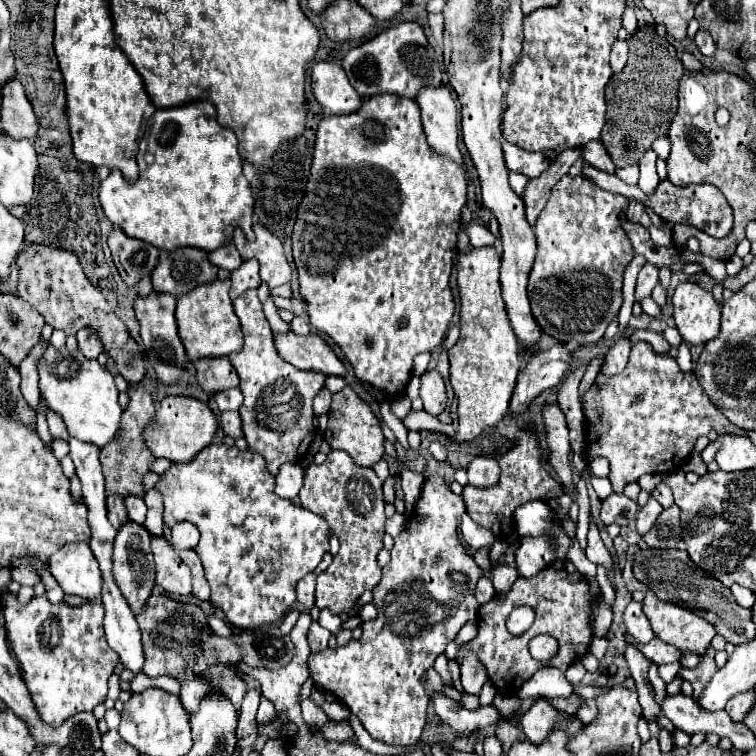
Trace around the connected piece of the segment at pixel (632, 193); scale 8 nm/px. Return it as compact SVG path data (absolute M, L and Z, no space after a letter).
M585 164L585 168L583 168L583 176L595 180L595 184L599 184L603 190L619 192L619 194L627 196L629 200L635 200L635 202L641 202L643 206L649 206L655 214L659 214L665 222L669 222L673 226L675 224L697 226L697 228L703 228L713 238L723 238L723 236L727 236L727 232L731 232L733 208L727 204L727 198L713 184L675 186L675 184L669 184L669 180L661 180L653 194L645 194L639 186L629 186L623 180L619 180L617 176L607 174L607 172L601 172L601 170L597 170L597 168L589 166L589 164Z

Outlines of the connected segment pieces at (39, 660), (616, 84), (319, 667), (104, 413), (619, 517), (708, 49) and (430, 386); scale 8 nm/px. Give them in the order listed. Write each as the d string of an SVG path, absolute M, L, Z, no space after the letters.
M15 594L3 596L3 616L7 638L13 644L13 650L23 668L23 680L33 696L33 702L41 714L41 718L51 724L59 726L69 716L77 712L91 712L97 704L101 704L107 696L107 678L113 674L113 668L119 662L113 648L107 644L103 636L103 604L101 602L85 602L81 606L51 604L45 596L35 596L27 606L21 606L15 600Z
M639 26L627 40L629 60L619 76L611 76L605 88L607 100L607 122L601 132L601 142L611 154L617 168L639 164L643 152L651 150L657 138L667 136L667 128L677 108L677 88L685 74L681 58L667 38L659 36L655 26Z
M429 474L417 500L415 514L409 518L405 530L395 538L391 562L383 568L381 582L371 590L373 604L379 612L377 618L363 622L363 636L359 640L337 648L335 654L331 648L327 648L317 656L311 656L307 662L317 688L333 692L351 712L359 716L367 732L385 744L411 746L419 742L429 704L427 692L423 692L419 678L433 666L435 658L445 652L447 642L455 638L459 628L477 618L479 602L473 600L473 588L483 576L483 570L457 538L459 512L465 512L461 496L455 496L439 474Z
M49 346L45 356L39 360L39 388L47 406L63 416L69 428L69 436L75 436L77 440L95 444L99 448L115 438L115 432L121 424L123 406L117 400L119 390L115 386L113 374L97 360L83 358L79 362L79 352L63 354Z
M611 494L609 498L603 500L601 520L605 526L609 526L609 524L627 526L635 514L637 514L637 504L631 498L627 498L625 494Z
M699 30L699 32L695 34L695 44L699 46L699 50L701 50L703 56L713 56L713 52L715 52L715 42L713 42L713 38L711 38L709 32Z
M429 370L429 372L423 372L419 378L421 378L419 396L425 404L425 410L431 416L441 414L447 408L447 390L445 390L443 376L437 370Z

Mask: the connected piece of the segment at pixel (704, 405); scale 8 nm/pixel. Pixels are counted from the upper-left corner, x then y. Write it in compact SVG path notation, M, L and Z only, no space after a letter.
M637 342L633 346L629 364L621 374L615 374L611 378L599 376L594 380L591 390L583 398L583 412L589 424L585 456L587 460L591 460L591 456L605 456L611 462L609 480L615 492L623 492L625 484L639 480L643 474L667 474L679 470L693 452L697 438L709 434L711 428L715 428L717 432L741 434L741 428L733 426L707 398L693 372L681 372L677 362L669 354L657 354L649 342Z

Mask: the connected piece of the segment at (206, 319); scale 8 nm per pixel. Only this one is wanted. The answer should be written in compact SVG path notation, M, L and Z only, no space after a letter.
M213 280L211 284L203 284L191 290L187 296L177 298L177 326L179 336L185 344L187 356L191 362L209 356L229 356L231 352L239 352L243 348L243 334L239 318L235 316L231 298L229 298L231 280Z

